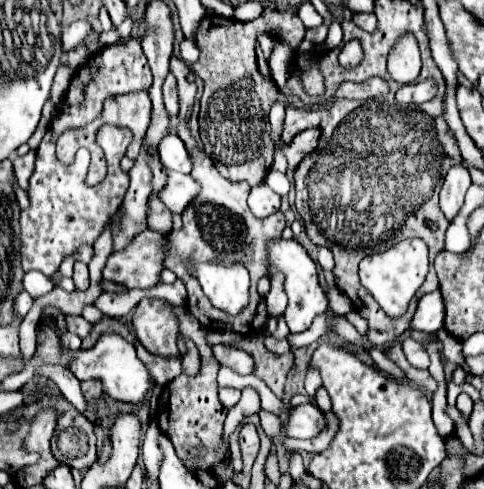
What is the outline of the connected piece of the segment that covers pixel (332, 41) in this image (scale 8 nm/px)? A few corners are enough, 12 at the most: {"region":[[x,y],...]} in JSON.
{"region":[[334,20],[328,28],[324,44],[336,48],[342,42],[340,20]]}

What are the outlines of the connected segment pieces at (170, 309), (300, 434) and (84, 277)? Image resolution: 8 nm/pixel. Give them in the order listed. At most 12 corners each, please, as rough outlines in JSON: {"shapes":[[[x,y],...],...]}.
{"shapes":[[[142,298],[132,326],[156,356],[178,356],[178,316],[158,298]],[[312,402],[290,408],[284,432],[314,438],[326,426]],[[76,262],[72,278],[78,290],[86,290],[88,266]]]}

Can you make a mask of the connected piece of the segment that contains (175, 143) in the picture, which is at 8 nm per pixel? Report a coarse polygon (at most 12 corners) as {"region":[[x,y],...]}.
{"region":[[176,134],[164,136],[158,152],[168,170],[190,174],[190,154]]}

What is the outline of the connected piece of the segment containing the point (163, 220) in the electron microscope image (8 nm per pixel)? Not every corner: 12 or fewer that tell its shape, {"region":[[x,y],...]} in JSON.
{"region":[[160,198],[148,200],[148,228],[170,232],[182,228]]}

